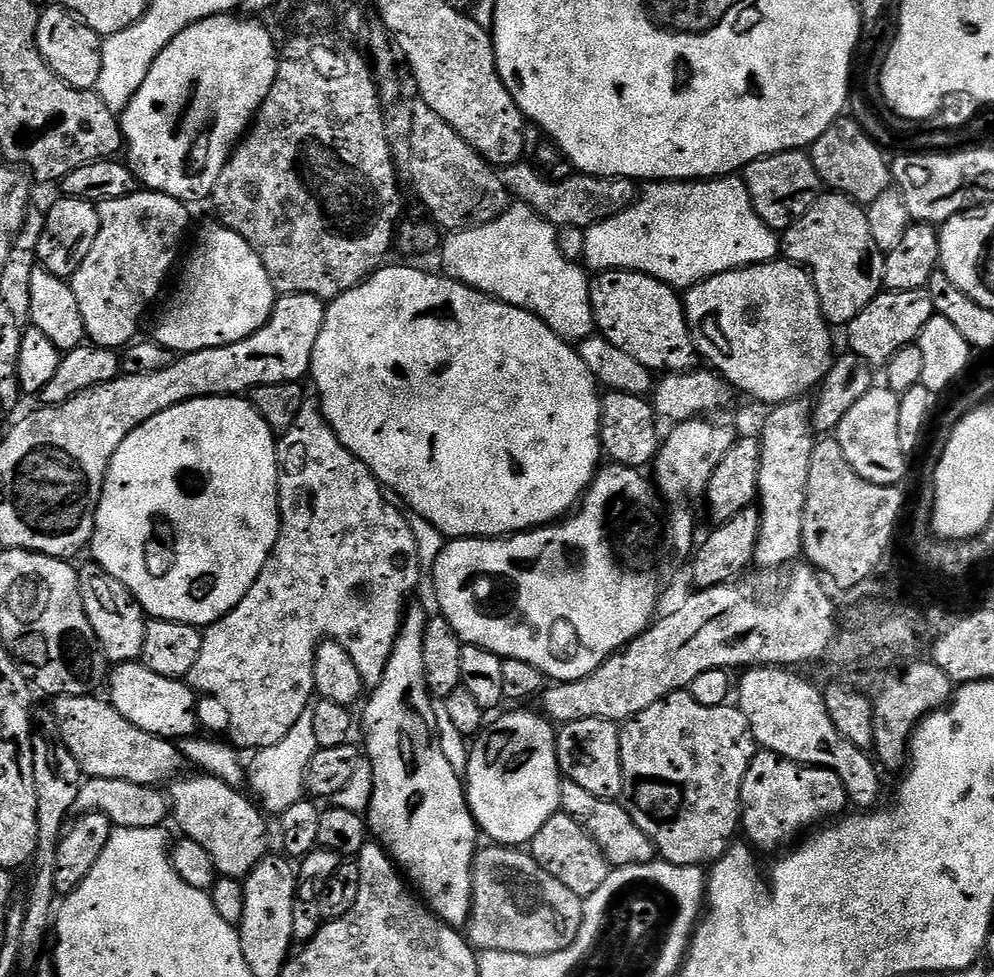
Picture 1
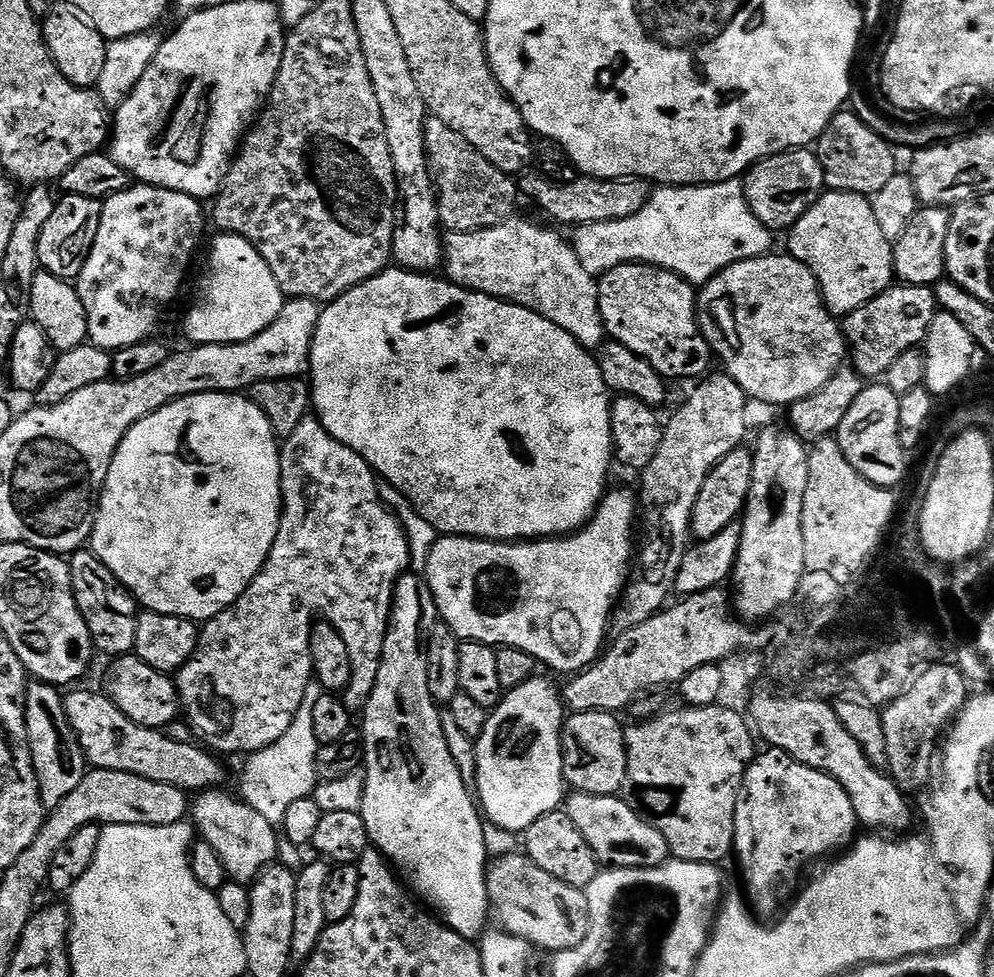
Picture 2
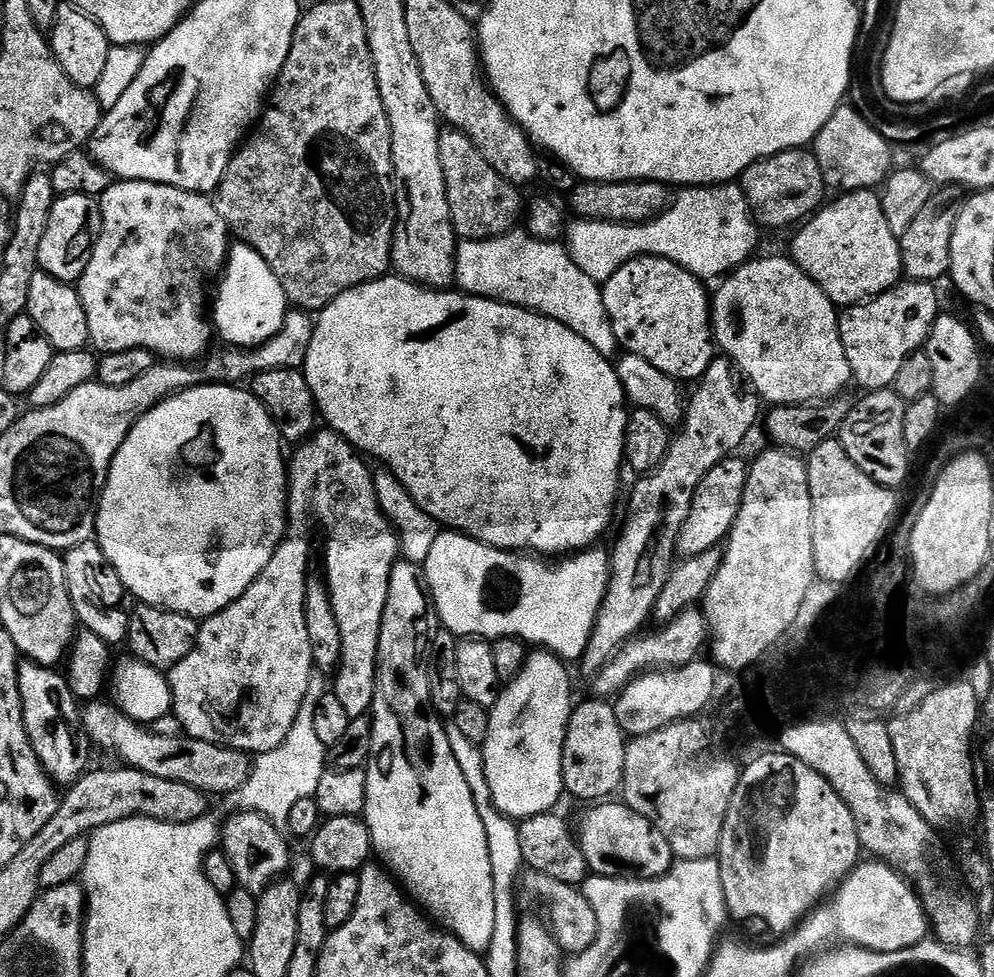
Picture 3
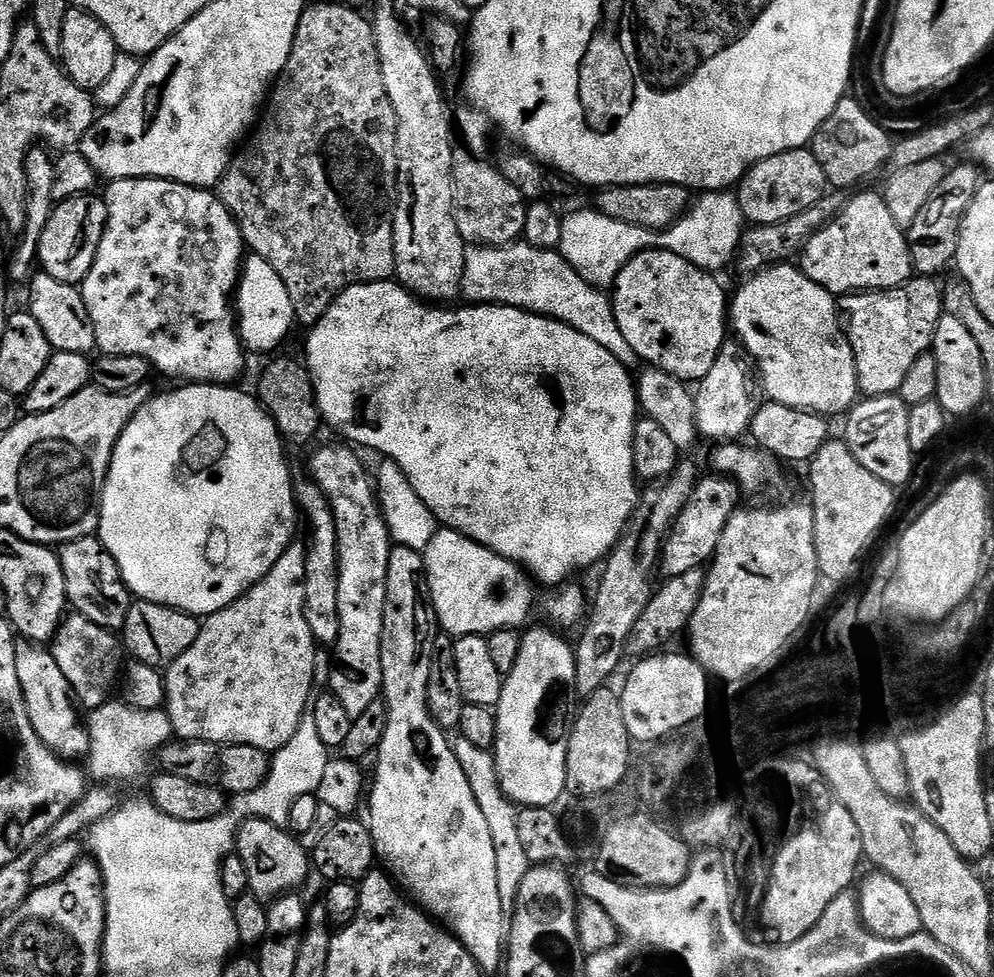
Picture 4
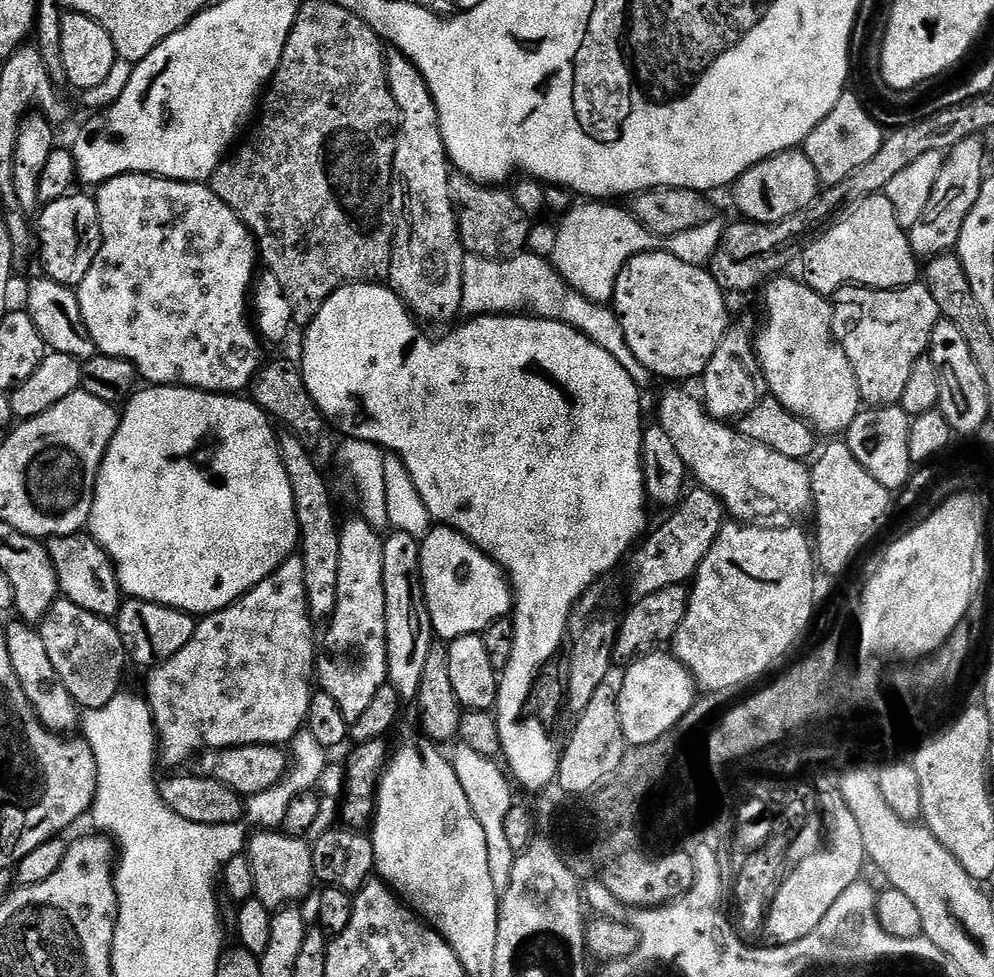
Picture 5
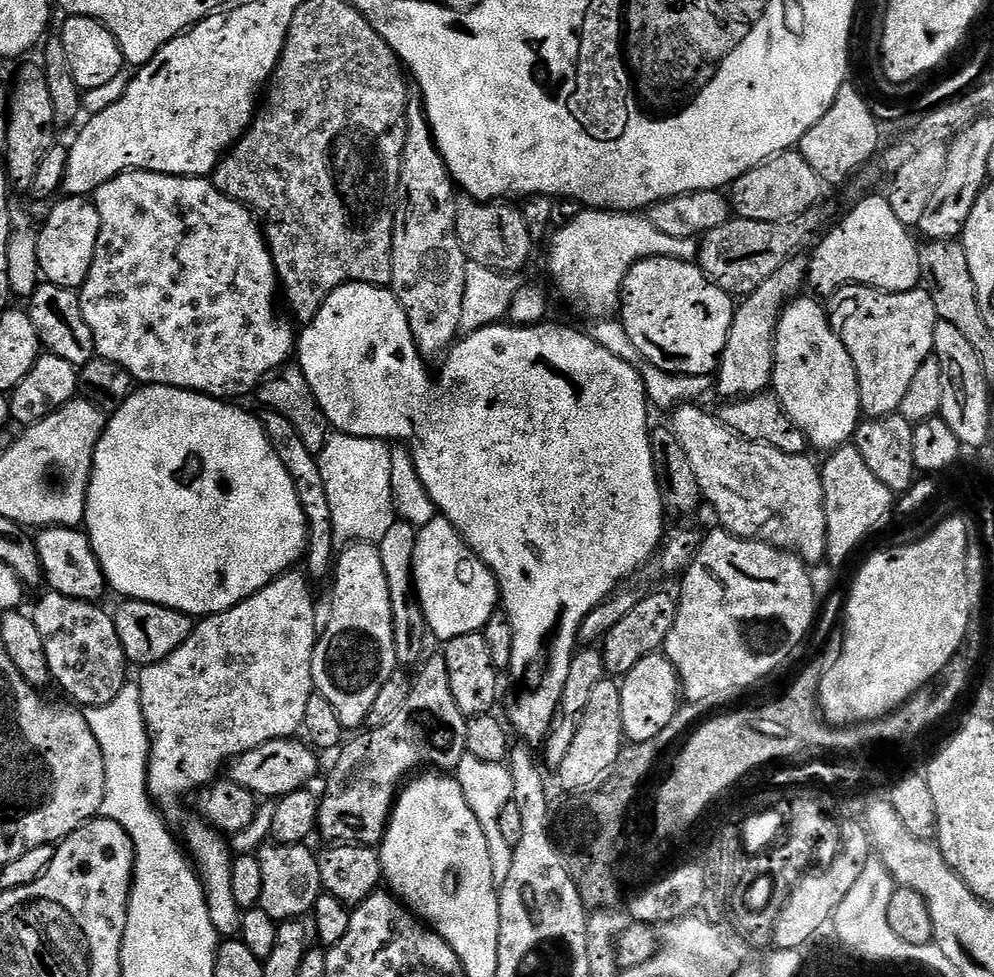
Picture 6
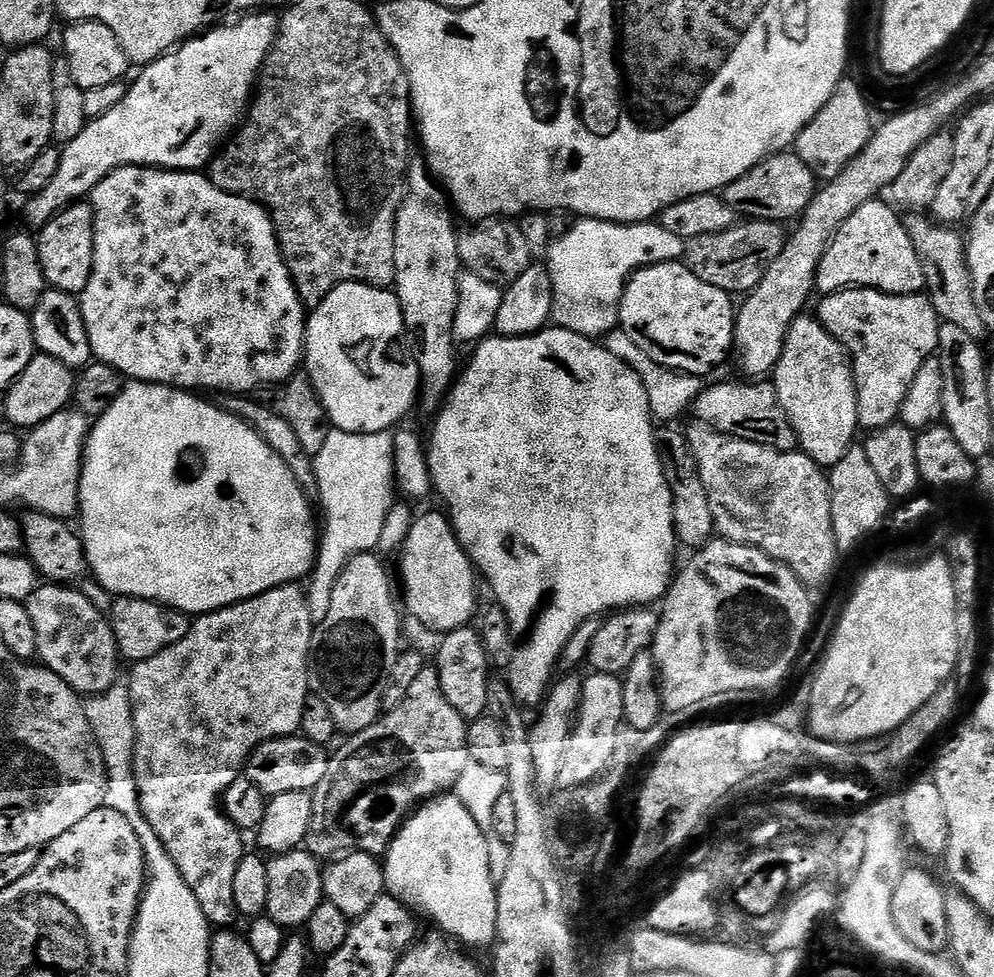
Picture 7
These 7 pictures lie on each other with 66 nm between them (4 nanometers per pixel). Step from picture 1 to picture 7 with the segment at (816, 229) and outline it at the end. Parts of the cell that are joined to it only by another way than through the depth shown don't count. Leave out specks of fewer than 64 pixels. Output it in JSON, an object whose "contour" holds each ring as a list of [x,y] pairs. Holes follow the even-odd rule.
{"contour":[[[877,198],[866,202],[866,206],[854,210],[854,214],[850,214],[850,218],[846,218],[844,225],[836,231],[816,271],[817,293],[843,292],[850,287],[877,288],[879,292],[888,292],[892,296],[915,296],[925,291],[922,264],[915,253],[914,242],[910,242],[910,234],[906,234],[904,221],[899,215],[896,217],[897,209],[891,203],[883,204],[882,201]]]}

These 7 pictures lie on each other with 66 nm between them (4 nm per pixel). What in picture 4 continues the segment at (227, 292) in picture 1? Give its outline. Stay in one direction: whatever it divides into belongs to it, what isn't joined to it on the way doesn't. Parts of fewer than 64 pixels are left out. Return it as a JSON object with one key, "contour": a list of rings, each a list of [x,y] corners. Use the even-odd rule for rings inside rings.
{"contour":[[[249,255],[242,265],[240,281],[234,292],[234,320],[238,325],[239,340],[249,353],[272,352],[288,336],[296,324],[294,306],[282,278],[261,256]]]}

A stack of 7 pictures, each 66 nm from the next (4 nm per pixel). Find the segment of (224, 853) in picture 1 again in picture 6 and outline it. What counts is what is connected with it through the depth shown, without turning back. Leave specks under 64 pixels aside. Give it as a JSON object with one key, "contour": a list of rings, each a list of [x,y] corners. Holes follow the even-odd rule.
{"contour":[[[268,842],[258,859],[262,866],[262,898],[258,907],[266,910],[278,922],[307,917],[322,894],[318,874],[317,853],[304,844],[277,844]]]}

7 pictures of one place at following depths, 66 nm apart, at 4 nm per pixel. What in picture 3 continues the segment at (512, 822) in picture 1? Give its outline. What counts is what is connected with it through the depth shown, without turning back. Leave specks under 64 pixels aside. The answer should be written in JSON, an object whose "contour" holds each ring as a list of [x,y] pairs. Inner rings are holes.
{"contour":[[[529,651],[528,661],[515,678],[503,685],[498,702],[488,714],[490,730],[486,734],[486,742],[482,745],[486,782],[490,786],[492,801],[497,810],[517,822],[543,812],[553,811],[560,796],[565,795],[562,758],[566,730],[574,707],[572,680],[568,677],[568,668],[569,665],[553,652]]]}

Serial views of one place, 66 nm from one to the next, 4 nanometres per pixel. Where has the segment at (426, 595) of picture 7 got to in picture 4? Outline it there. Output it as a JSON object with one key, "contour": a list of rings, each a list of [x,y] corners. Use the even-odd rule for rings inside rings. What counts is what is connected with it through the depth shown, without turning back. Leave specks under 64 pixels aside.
{"contour":[[[441,527],[434,534],[430,546],[422,555],[432,609],[436,612],[439,627],[449,637],[487,637],[503,628],[520,630],[529,623],[532,603],[536,600],[532,593],[534,584],[519,564],[446,527]]]}

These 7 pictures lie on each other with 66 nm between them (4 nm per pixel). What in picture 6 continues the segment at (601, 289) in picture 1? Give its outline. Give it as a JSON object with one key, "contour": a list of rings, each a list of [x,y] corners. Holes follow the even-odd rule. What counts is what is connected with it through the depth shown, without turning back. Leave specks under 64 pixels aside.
{"contour":[[[645,256],[636,261],[626,274],[620,291],[618,319],[626,334],[640,353],[654,366],[664,372],[687,376],[712,376],[720,366],[720,355],[724,352],[726,338],[730,334],[733,297],[723,292],[714,282],[704,277],[704,271],[695,263],[676,260],[672,256]]]}

